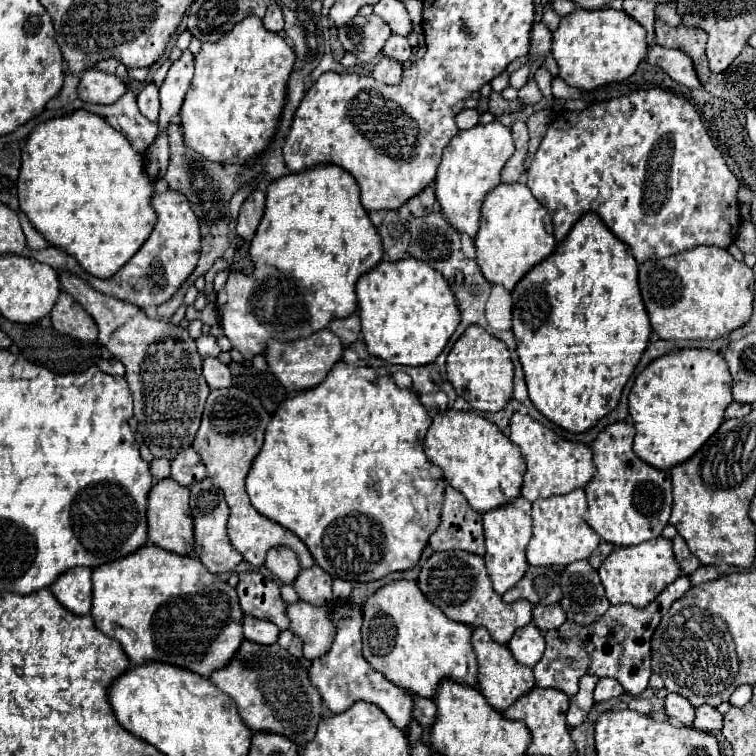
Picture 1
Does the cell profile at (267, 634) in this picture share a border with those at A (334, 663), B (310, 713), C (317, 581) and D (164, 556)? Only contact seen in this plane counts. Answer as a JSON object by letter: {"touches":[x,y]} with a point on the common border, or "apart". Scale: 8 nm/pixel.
{"A":"apart","B":{"touches":[259,643]},"C":"apart","D":{"touches":[241,627]}}

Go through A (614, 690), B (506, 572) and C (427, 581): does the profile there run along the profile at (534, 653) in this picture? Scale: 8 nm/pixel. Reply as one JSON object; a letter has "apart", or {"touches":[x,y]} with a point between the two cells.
{"A":"apart","B":"apart","C":{"touches":[516,630]}}

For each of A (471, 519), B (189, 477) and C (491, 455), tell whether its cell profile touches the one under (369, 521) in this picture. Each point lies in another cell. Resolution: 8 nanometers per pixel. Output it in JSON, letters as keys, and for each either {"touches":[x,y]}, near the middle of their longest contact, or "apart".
{"A":{"touches":[439,514]},"B":"apart","C":{"touches":[426,456]}}

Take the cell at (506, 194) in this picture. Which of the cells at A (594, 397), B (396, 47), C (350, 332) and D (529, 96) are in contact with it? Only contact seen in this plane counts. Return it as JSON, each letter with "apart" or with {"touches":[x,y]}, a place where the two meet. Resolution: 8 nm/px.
{"A":{"touches":[532,266]},"B":"apart","C":"apart","D":"apart"}

